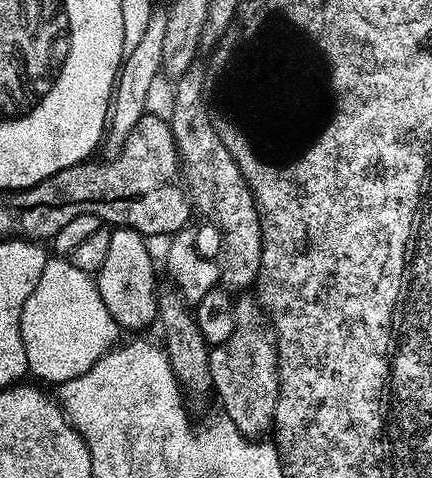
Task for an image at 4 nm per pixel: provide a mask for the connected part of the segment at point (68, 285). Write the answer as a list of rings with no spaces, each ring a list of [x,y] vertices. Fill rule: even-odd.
[[[46,259],[35,290],[23,302],[21,315],[21,337],[27,350],[29,372],[37,375],[38,381],[46,380],[41,382],[49,386],[79,378],[118,343],[117,335],[117,323],[107,306],[103,306],[103,298],[99,298],[96,279],[79,270],[79,266],[71,266],[69,260]]]

